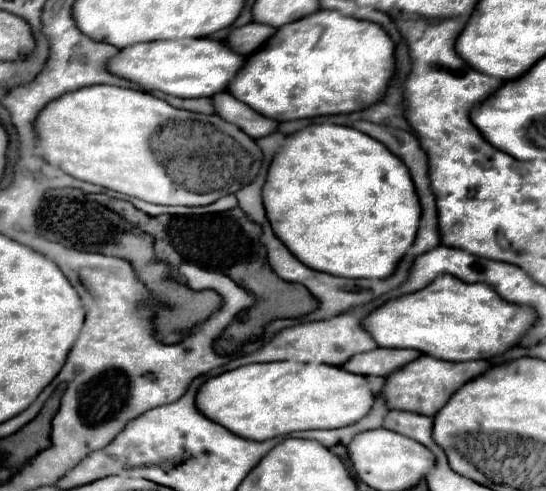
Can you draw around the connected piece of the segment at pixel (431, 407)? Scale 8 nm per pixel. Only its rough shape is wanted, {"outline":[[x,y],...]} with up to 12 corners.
{"outline":[[429,355],[387,377],[389,409],[435,415],[489,361]]}

